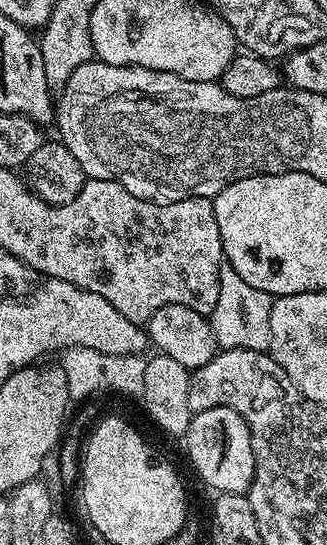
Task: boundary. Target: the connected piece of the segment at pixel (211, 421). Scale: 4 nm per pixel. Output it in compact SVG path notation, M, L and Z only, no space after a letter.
M217 406L209 410L194 413L189 422L185 437L187 456L195 467L195 472L216 493L246 493L255 483L255 439L251 436L249 426L237 410Z

